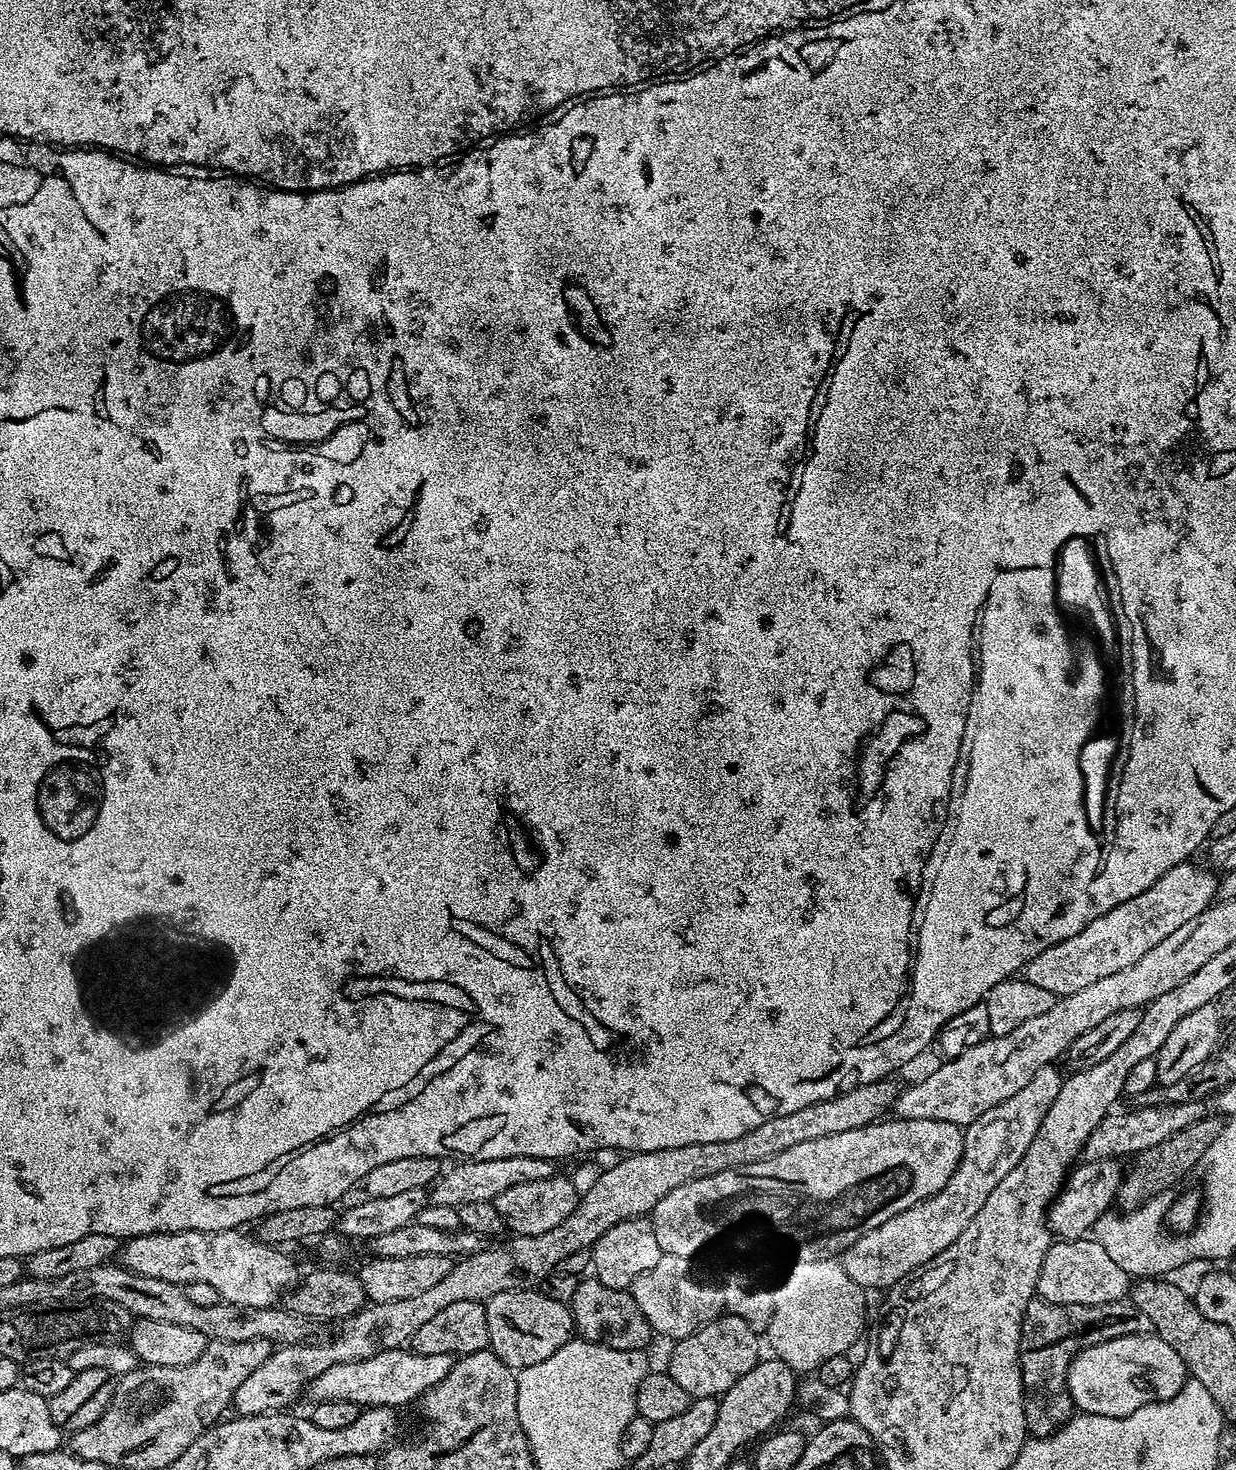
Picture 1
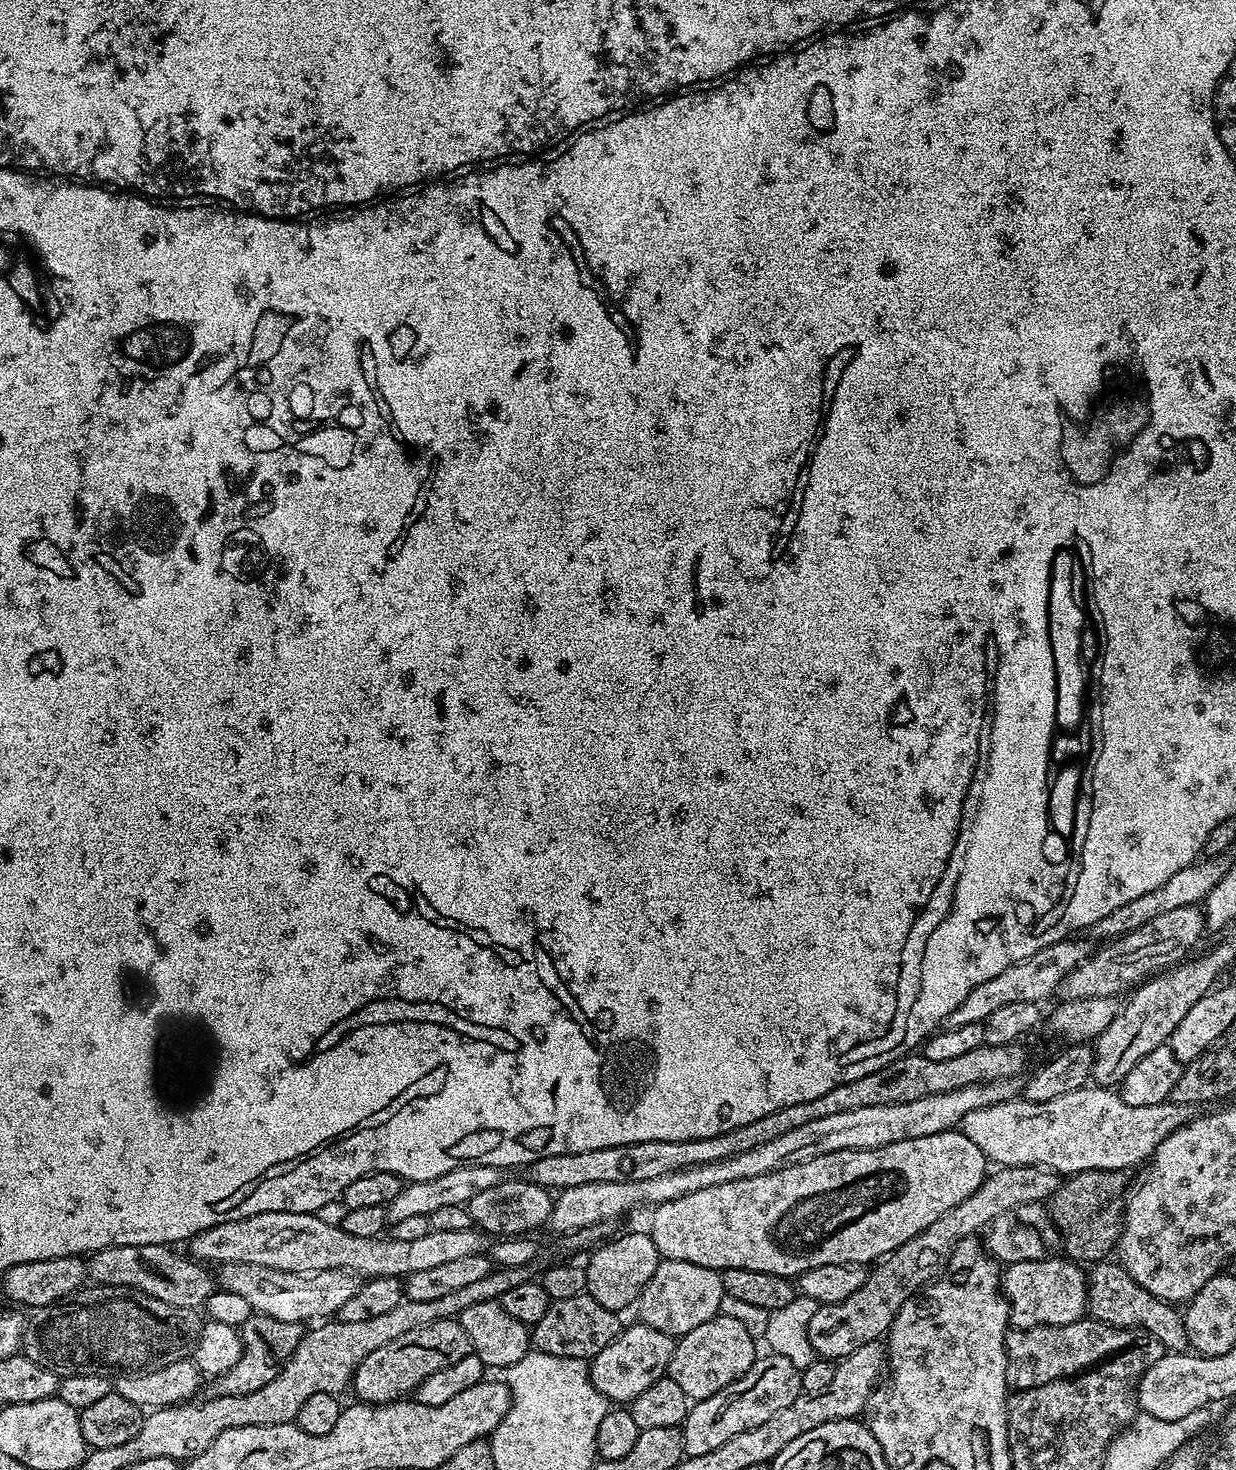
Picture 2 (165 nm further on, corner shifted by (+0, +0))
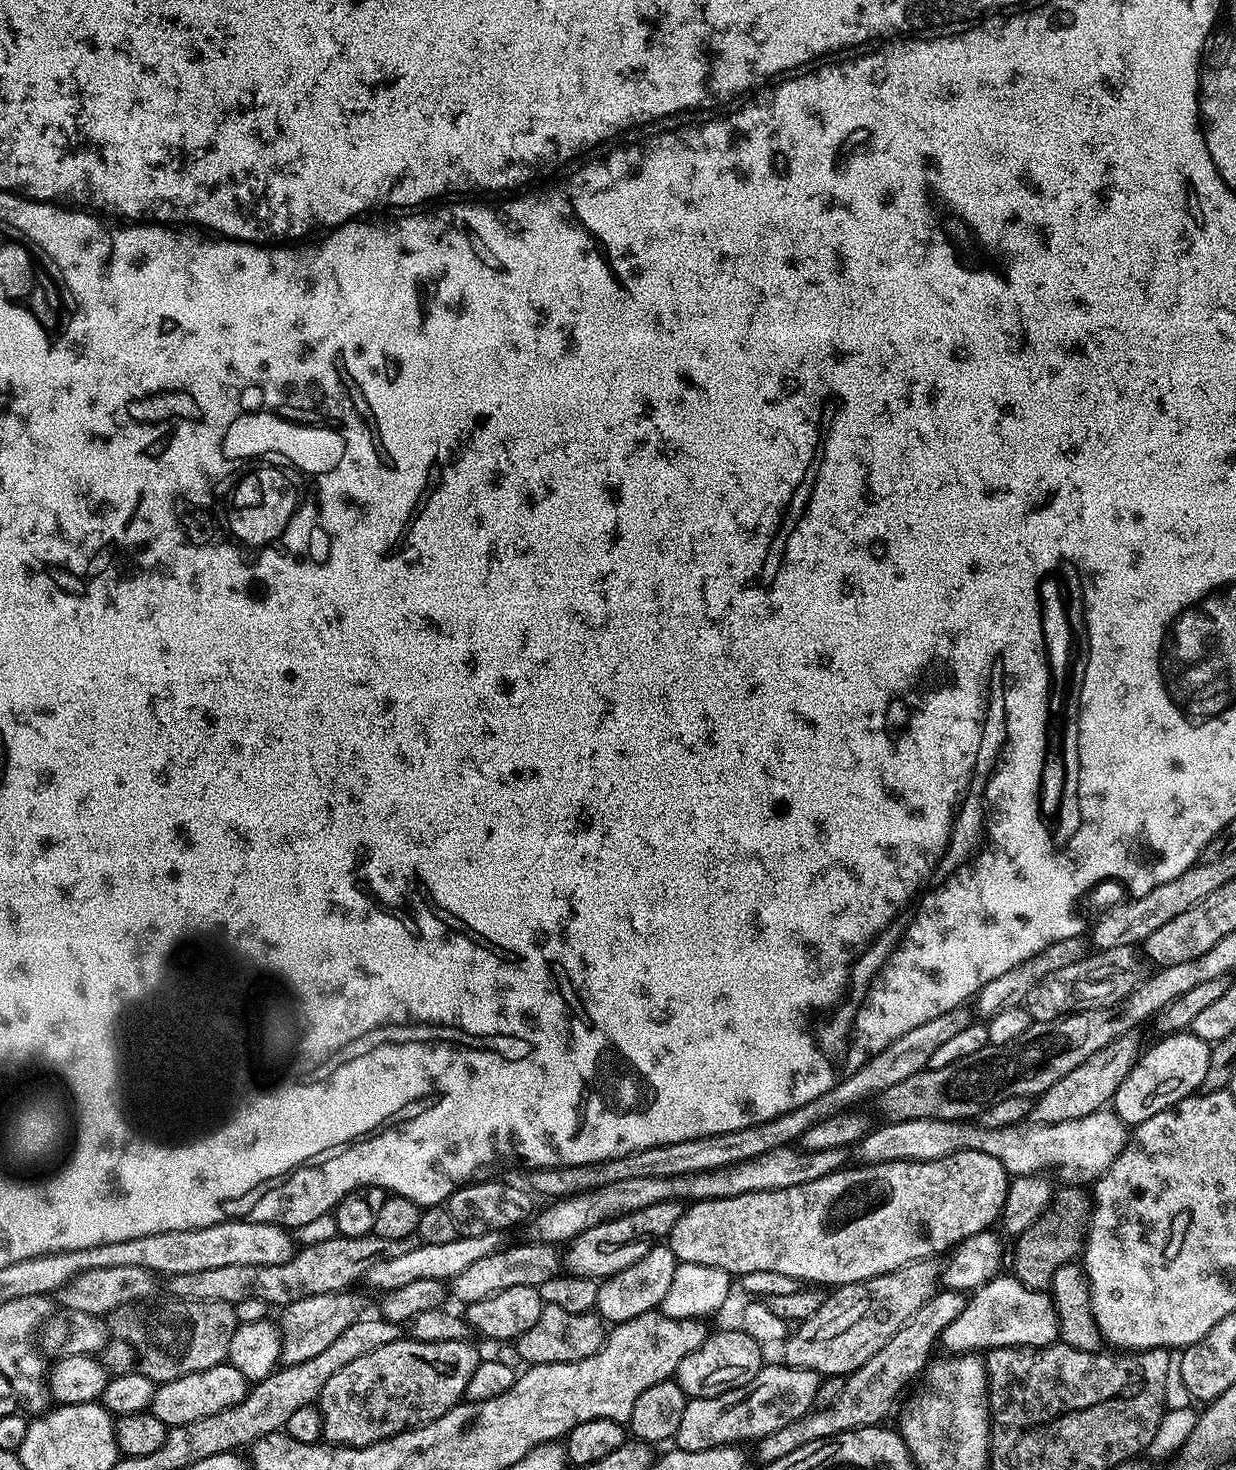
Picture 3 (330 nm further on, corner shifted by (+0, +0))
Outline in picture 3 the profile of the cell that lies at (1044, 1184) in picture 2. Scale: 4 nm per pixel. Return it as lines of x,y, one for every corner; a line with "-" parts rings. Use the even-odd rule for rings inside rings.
939,1259
916,1260
890,1274
875,1276
862,1282
842,1284
818,1306
810,1319
803,1321
782,1345
783,1363
792,1368
809,1368
821,1377
848,1377
858,1370
902,1325
938,1291
942,1284
-
797,1331
797,1332
796,1332

